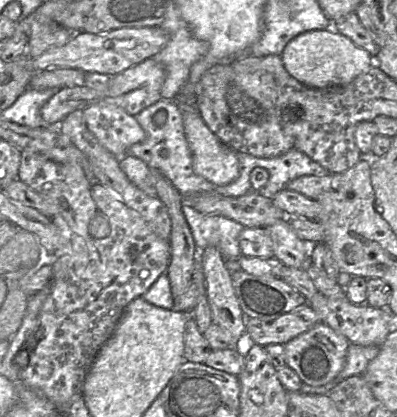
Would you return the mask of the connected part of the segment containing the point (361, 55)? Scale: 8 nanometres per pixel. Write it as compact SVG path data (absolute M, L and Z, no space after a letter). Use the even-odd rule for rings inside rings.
M332 27L299 34L287 43L281 58L285 69L292 77L313 88L345 86L367 72L374 63L374 56Z

